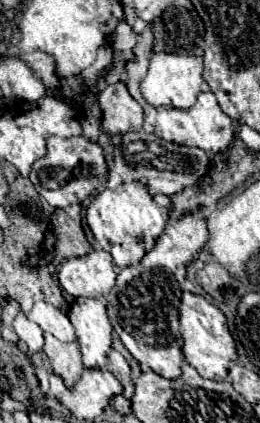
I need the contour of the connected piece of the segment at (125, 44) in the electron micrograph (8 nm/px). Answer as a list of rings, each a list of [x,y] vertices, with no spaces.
[[[120,21],[120,25],[116,27],[112,39],[110,39],[110,45],[114,51],[122,51],[122,53],[130,53],[132,47],[136,43],[136,35],[132,33],[130,25],[126,21]]]

